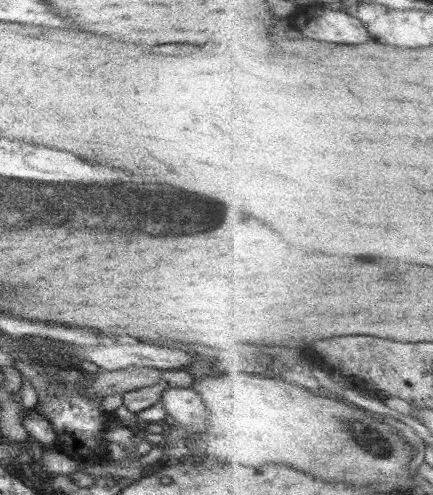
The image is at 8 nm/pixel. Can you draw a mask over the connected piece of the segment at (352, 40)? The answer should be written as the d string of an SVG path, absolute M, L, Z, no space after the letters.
M314 3L296 12L296 26L307 38L335 44L367 44L373 37L367 25L348 11Z

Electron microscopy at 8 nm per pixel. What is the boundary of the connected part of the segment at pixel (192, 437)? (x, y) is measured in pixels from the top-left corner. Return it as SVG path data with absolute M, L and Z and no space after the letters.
M192 387L167 388L159 400L164 406L168 417L176 420L185 429L185 438L175 442L172 447L164 448L163 454L170 459L190 455L192 451L187 446L196 443L198 437L205 433L208 410L200 394Z

